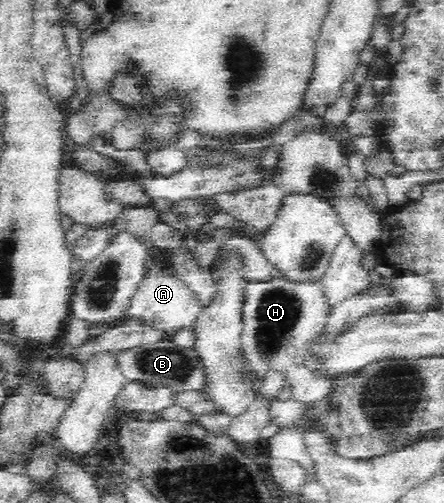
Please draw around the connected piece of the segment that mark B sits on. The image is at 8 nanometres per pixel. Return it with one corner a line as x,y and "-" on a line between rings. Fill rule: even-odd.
164,340
143,347
125,349
118,353
117,360
123,370
126,380
139,379
148,385
165,385
177,392
202,391
210,387
208,376
205,374
205,365
200,354
193,349
182,349
175,346
172,341

